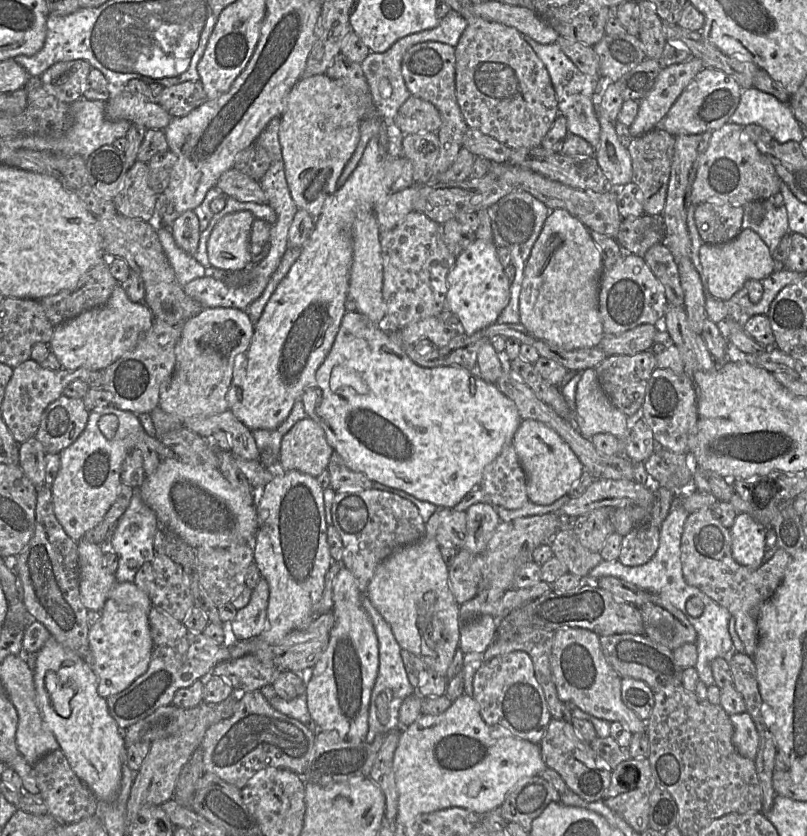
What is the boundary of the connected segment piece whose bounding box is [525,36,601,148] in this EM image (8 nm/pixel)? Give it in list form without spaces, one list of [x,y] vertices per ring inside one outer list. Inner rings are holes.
[[[530,36],[525,38],[525,41],[544,63],[549,73],[558,101],[559,114],[565,116],[568,131],[571,134],[584,138],[589,144],[596,148],[600,142],[601,132],[601,125],[595,113],[592,100],[597,79],[581,72],[566,56],[558,44],[541,44],[533,40]]]

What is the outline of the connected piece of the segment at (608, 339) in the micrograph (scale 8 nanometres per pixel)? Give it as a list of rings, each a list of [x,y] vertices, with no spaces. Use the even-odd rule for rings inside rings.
[[[641,324],[617,335],[604,335],[597,345],[608,356],[633,355],[652,349],[658,325]]]

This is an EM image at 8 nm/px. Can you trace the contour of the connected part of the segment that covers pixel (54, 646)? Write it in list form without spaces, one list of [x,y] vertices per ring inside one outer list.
[[[51,636],[35,653],[33,681],[43,719],[70,767],[99,801],[111,801],[120,789],[122,765],[126,763],[126,745],[123,732],[109,713],[106,699],[97,693],[98,678],[90,664]]]

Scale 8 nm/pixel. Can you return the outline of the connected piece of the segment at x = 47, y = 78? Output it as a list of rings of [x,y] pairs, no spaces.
[[[85,60],[57,62],[44,71],[40,79],[49,94],[72,104],[82,97],[91,68]]]

